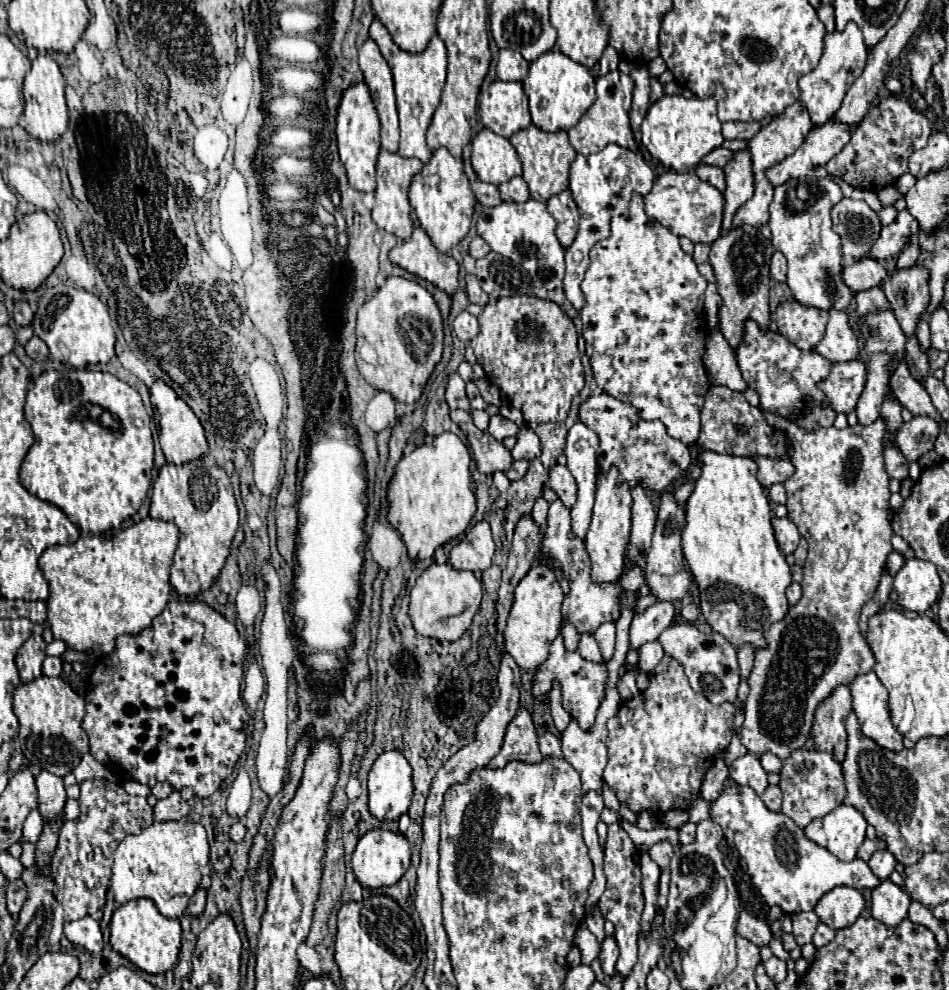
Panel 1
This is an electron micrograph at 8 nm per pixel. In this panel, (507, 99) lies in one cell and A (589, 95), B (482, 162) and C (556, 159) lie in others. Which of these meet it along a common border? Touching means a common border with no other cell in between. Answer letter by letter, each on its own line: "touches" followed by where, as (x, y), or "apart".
A: touches (528, 102)
B: touches (496, 132)
C: touches (520, 130)

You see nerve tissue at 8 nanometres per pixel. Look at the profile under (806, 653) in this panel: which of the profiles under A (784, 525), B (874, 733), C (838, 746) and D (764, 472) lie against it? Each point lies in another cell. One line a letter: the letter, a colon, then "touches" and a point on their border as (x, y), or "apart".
A: touches (795, 525)
B: touches (860, 674)
C: touches (821, 703)
D: touches (793, 469)

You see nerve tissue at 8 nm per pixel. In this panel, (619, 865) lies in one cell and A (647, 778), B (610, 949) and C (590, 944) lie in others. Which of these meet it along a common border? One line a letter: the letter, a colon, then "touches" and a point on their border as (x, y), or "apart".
A: apart
B: touches (618, 953)
C: apart

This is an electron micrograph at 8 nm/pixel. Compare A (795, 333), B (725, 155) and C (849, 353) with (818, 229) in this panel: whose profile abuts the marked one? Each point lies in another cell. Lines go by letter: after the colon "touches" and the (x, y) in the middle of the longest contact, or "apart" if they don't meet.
A: touches (809, 305)
B: apart
C: touches (838, 309)

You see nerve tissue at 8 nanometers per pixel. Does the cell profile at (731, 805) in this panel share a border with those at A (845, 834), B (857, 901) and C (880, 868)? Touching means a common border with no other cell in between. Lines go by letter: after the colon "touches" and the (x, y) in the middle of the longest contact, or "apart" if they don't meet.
A: touches (825, 848)
B: touches (833, 888)
C: touches (872, 872)

